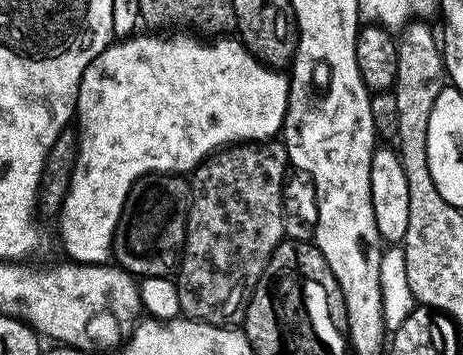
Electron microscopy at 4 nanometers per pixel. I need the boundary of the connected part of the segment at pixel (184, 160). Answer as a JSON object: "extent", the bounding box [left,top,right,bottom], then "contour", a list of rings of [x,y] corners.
{"extent":[58,33,290,263],"contour":[[[137,33],[127,39],[113,41],[95,57],[89,67],[82,73],[81,85],[76,98],[75,126],[78,128],[80,148],[76,158],[76,168],[70,181],[70,189],[66,193],[66,201],[60,207],[58,222],[60,222],[60,239],[64,242],[64,251],[69,260],[78,263],[92,263],[92,235],[113,235],[114,228],[122,217],[122,209],[126,197],[134,184],[143,175],[169,173],[192,173],[208,158],[209,155],[223,148],[238,143],[263,143],[277,138],[284,130],[284,118],[288,108],[288,85],[290,82],[287,74],[281,73],[277,68],[269,67],[267,63],[256,58],[239,38],[216,37],[212,43],[203,43],[195,39],[192,33],[176,33],[173,39],[167,39],[164,33]]]}

